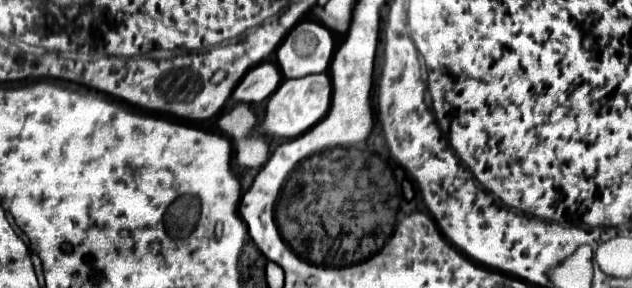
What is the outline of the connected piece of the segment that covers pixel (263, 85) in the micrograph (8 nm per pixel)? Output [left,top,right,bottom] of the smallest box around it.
[233,62,281,104]

